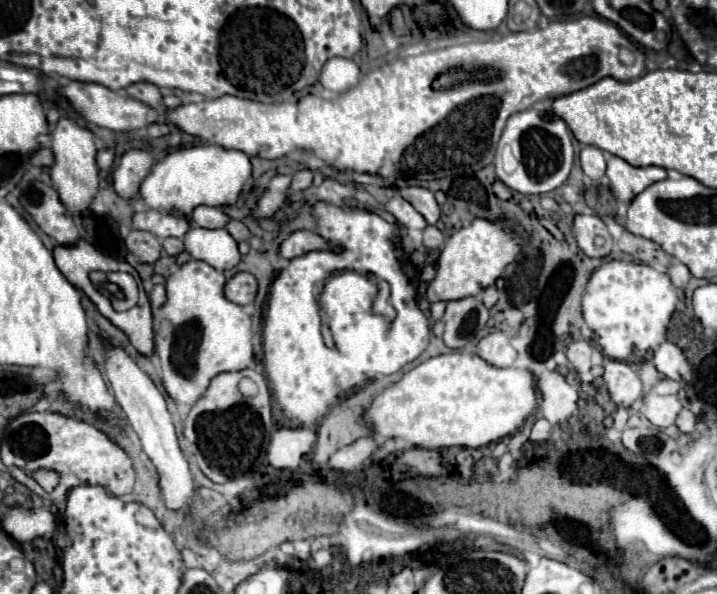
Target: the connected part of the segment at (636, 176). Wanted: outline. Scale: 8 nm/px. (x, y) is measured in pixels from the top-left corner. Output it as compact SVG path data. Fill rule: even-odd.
M613 157L607 163L607 179L611 183L613 195L629 205L637 193L647 189L649 185L667 179L667 171L663 167L633 167L621 157Z

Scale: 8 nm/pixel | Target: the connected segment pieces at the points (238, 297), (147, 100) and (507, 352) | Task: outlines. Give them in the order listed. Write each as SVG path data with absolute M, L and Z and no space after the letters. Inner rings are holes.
M237 273L233 279L227 281L225 295L237 305L249 305L257 295L257 279L251 273Z
M133 83L127 87L127 93L131 99L137 99L149 107L161 107L163 105L163 95L161 89L153 83Z
M493 331L493 333L485 335L477 343L477 355L493 367L511 367L517 359L517 353L511 347L507 335L501 331Z

